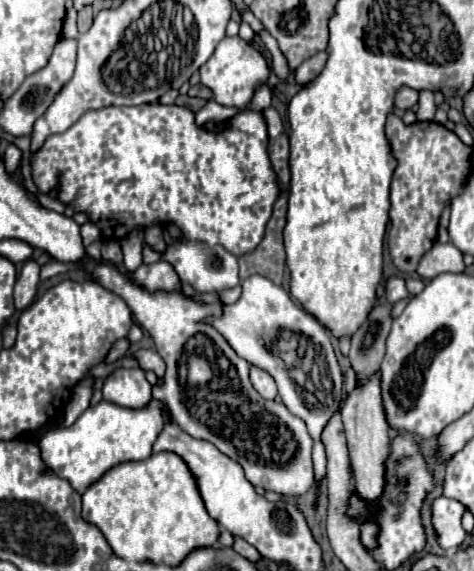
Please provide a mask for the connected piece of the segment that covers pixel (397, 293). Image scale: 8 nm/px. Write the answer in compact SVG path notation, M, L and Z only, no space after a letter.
M398 275L388 277L388 281L386 281L386 299L388 299L388 303L396 303L404 297L408 297L408 289L406 289L404 279L398 277Z

